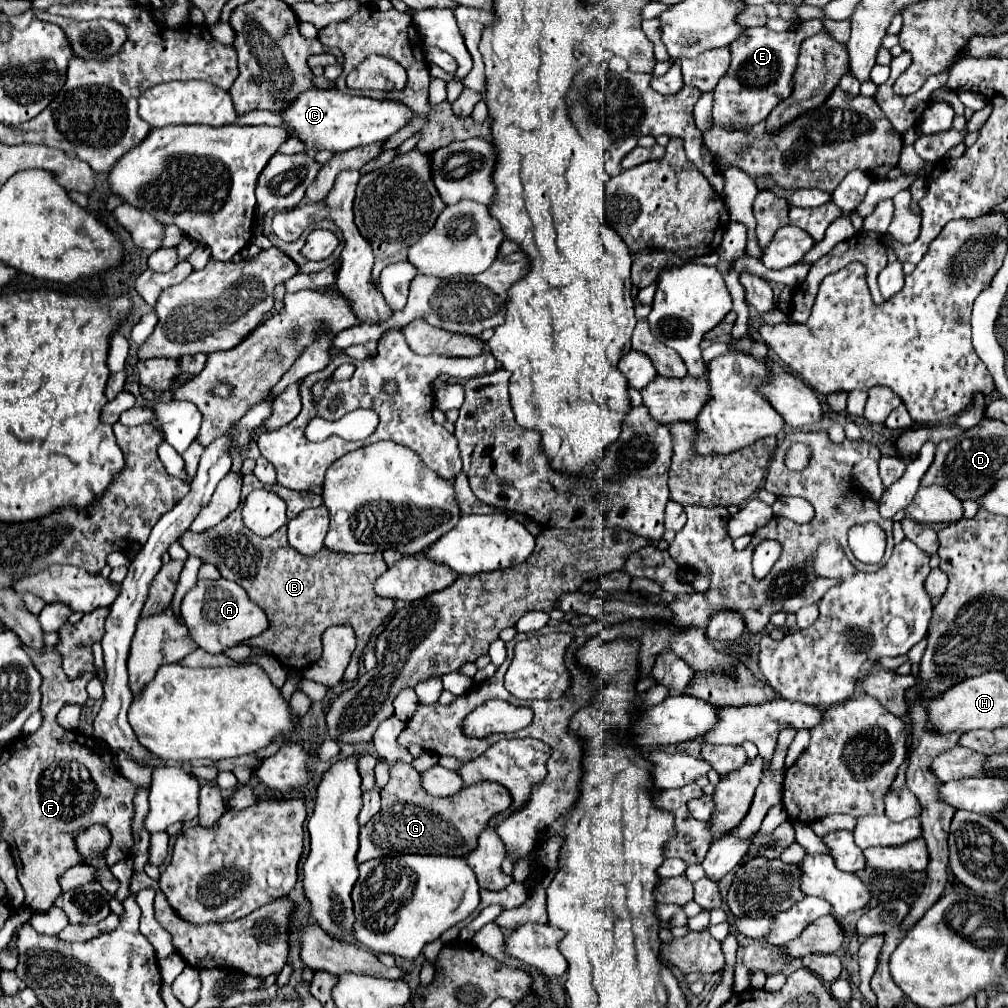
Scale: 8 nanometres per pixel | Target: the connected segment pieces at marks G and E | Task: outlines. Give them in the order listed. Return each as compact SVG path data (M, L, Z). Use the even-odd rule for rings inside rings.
M398 763L390 769L390 781L380 789L380 797L380 811L360 829L358 863L404 853L468 857L488 819L502 813L502 809L508 809L512 801L508 789L492 781L480 781L464 787L460 793L446 799L432 797L424 791L418 771L408 763Z
M822 19L802 21L800 29L788 29L784 33L770 31L768 27L744 29L744 33L730 45L732 65L714 89L714 123L724 129L740 131L766 119L778 101L786 99L792 91L792 73L796 69L800 43L820 29Z

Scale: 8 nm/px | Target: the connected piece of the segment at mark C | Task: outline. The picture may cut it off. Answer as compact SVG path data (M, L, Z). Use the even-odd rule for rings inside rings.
M310 89L308 93L302 93L288 109L284 109L282 119L290 123L300 141L306 145L306 149L328 149L334 153L342 153L354 147L370 145L374 141L384 141L402 127L406 127L414 111L404 105L402 101L392 99L370 99L360 95L346 95L338 89Z

